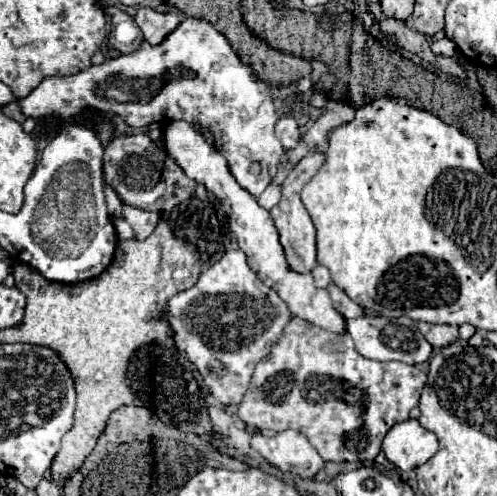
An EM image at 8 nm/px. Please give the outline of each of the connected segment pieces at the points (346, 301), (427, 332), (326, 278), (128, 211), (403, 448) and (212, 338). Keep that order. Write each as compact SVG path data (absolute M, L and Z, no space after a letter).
M331 284L327 290L329 290L329 294L331 294L333 302L335 302L335 310L341 312L347 320L349 320L349 318L359 318L359 316L365 314L365 310L363 310L359 304L355 304L339 286Z
M417 322L419 332L427 338L427 342L439 350L445 348L449 344L453 344L459 338L459 330L457 326L449 326L449 324L429 324L429 322Z
M317 264L317 266L311 270L311 274L313 274L313 278L315 278L315 286L317 286L317 288L327 288L327 286L331 284L331 272L329 272L325 266Z
M123 204L123 218L135 230L135 238L145 240L155 230L159 214L157 212L147 212L143 208L135 208L135 206L129 206L129 204Z
M409 418L401 424L395 424L387 432L383 440L383 452L399 470L409 472L425 464L437 452L437 436L423 428L419 420Z
M229 250L225 256L213 264L207 272L203 272L195 286L179 292L169 300L169 324L173 328L173 336L177 346L187 354L187 358L201 372L205 386L217 396L223 404L239 404L243 394L249 388L253 368L259 360L263 360L271 348L277 344L283 328L291 320L291 312L287 304L277 296L275 290L267 288L257 274L247 266L243 250Z

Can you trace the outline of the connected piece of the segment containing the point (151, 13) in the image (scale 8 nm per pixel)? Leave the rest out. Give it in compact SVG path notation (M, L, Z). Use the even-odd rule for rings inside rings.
M145 6L145 8L139 8L139 12L135 14L135 22L139 24L145 40L151 46L157 46L181 24L181 18L177 12L161 14L161 12L155 12L153 8Z

